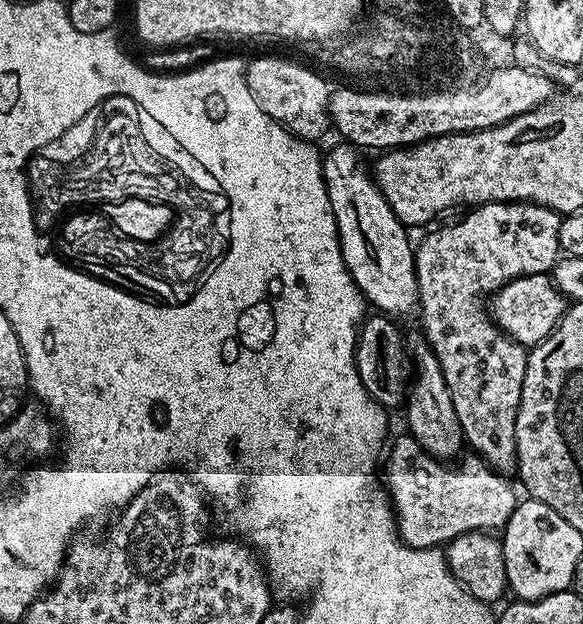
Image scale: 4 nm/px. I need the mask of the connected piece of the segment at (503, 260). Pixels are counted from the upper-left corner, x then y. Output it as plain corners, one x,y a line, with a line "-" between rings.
482,203
470,211
473,212
463,216
458,223
439,228
421,244
416,244
413,264
417,278
417,302
421,311
421,327
425,330
423,338
435,353
439,369
443,369
443,381
447,381
451,405
455,409
455,417
459,417
466,444
492,471
509,477
517,469
515,421
529,357
526,348
493,322
487,300
513,279
552,272
562,254
560,225
563,219
550,207
540,207
538,203

